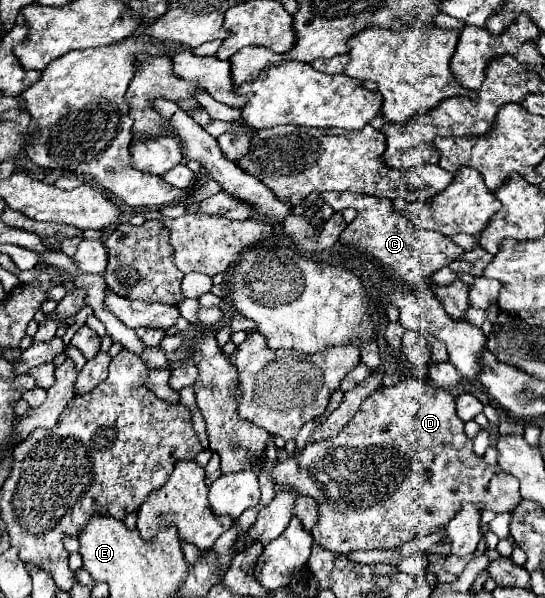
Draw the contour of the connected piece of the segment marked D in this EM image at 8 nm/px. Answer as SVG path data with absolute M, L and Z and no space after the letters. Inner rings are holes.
M408 378L408 380L402 380L398 382L396 386L392 388L382 388L380 392L374 392L370 394L360 410L352 416L352 420L344 426L344 430L334 436L332 440L326 440L326 442L316 442L316 444L308 444L302 454L298 454L298 458L286 458L282 462L274 462L272 464L272 470L270 470L270 480L280 488L280 490L294 490L298 492L300 496L308 496L308 498L314 498L316 504L318 504L318 522L316 526L310 530L312 538L314 538L314 544L330 550L330 552L338 552L342 556L346 556L348 552L354 552L354 550L382 550L382 548L394 548L394 546L400 546L412 538L420 538L420 536L426 536L434 530L438 530L438 526L446 526L448 520L452 520L452 516L456 516L456 512L460 510L460 504L464 502L478 502L478 504L484 504L484 510L492 510L492 512L510 512L512 508L516 508L516 504L522 500L520 492L518 492L518 480L510 474L506 474L500 466L488 466L484 462L484 458L476 456L472 452L472 440L464 434L464 422L456 416L456 404L454 404L454 396L450 396L450 392L442 390L442 388L436 388L424 380L416 380L416 378Z

